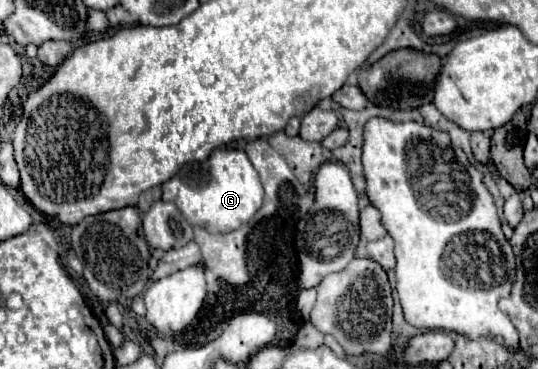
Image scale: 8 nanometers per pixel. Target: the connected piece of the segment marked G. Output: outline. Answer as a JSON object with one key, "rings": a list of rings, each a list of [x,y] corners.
{"rings":[[[217,148],[203,164],[187,164],[161,188],[165,202],[173,202],[187,222],[201,226],[211,234],[237,230],[249,222],[263,204],[263,186],[259,174],[243,150]]]}

